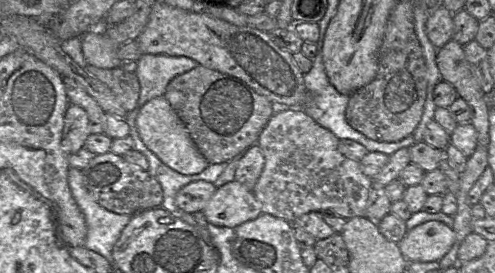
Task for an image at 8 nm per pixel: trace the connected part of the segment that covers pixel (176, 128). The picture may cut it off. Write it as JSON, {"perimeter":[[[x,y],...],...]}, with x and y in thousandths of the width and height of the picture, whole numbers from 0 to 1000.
{"perimeter":[[[331,352],[309,359],[287,388],[275,436],[275,465],[295,538],[352,626],[370,641],[392,641],[422,608],[416,579],[392,527],[376,462]]]}

